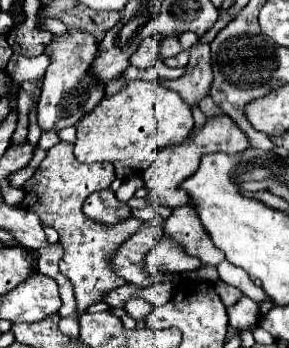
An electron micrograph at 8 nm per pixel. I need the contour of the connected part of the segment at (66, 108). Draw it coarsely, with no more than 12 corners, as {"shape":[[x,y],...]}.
{"shape":[[56,35],[46,47],[38,125],[58,133],[104,97],[88,75],[96,39]]}

